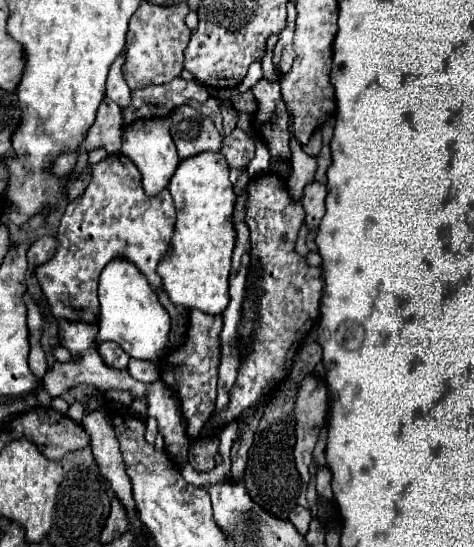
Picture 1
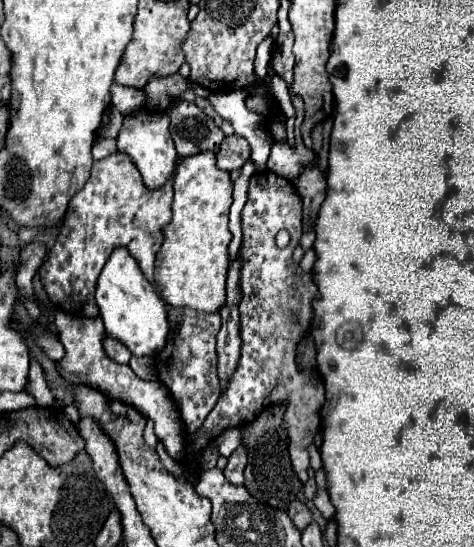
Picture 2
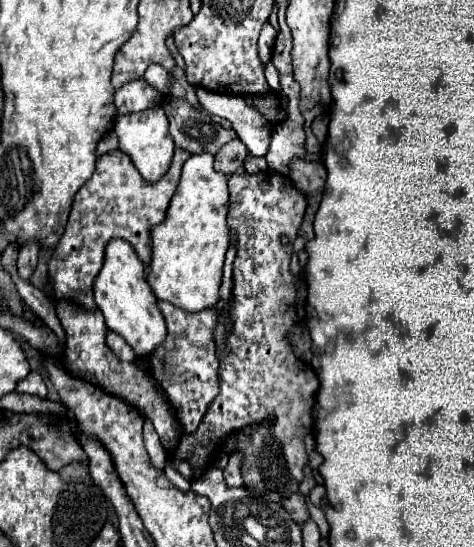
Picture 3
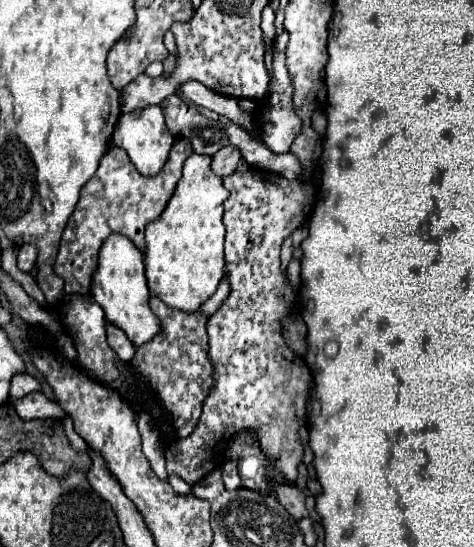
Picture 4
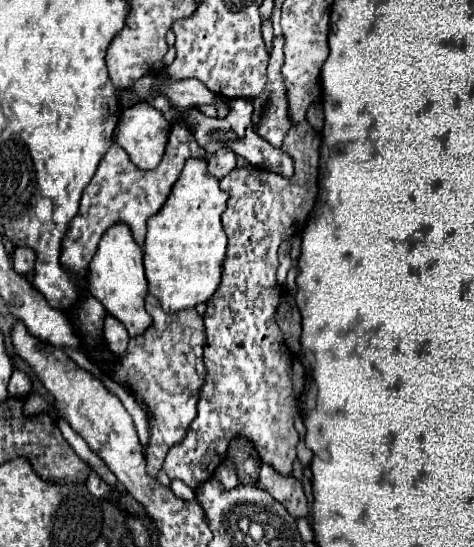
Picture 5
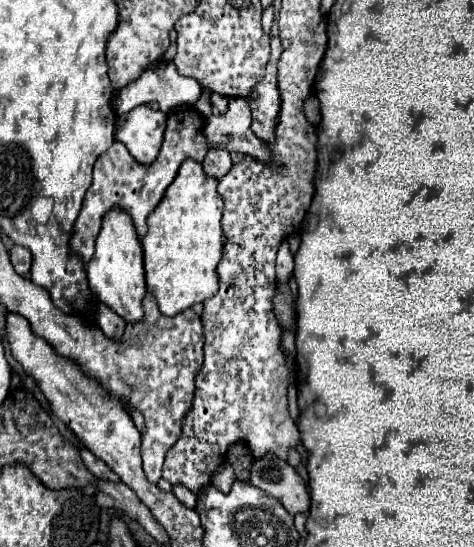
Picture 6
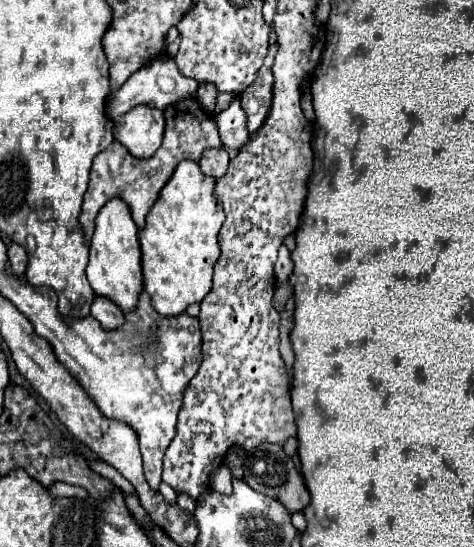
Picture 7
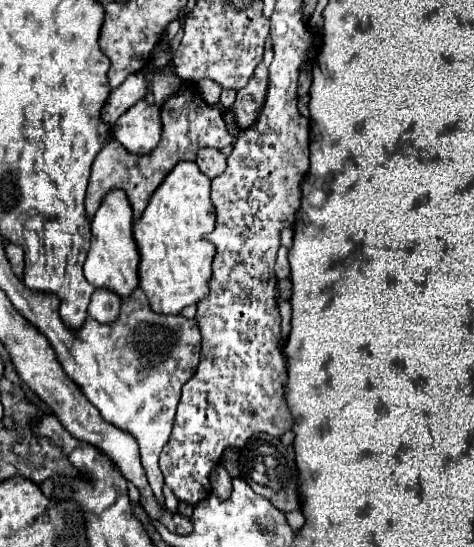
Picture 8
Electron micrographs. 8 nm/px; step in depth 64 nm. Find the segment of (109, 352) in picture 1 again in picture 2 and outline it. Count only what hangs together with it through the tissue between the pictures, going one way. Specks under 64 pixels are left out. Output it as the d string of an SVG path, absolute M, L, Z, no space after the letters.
M106 336L106 338L104 338L104 348L108 350L108 356L110 356L112 360L120 362L120 364L128 364L130 358L132 358L132 352L130 352L120 340L116 340L116 338Z

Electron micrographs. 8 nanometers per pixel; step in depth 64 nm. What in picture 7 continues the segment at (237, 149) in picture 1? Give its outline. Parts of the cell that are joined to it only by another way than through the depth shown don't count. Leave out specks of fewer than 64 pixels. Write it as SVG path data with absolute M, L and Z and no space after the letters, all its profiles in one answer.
M210 148L210 150L204 150L198 164L206 176L220 178L220 176L224 176L224 172L228 168L228 160L230 160L230 156L224 148Z

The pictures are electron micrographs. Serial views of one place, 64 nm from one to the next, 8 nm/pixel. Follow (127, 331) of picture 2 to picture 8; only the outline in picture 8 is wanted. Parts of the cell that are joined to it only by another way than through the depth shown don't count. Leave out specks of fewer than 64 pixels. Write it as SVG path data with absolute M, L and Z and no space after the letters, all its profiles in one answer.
M116 188L102 198L92 218L92 242L84 264L86 280L96 288L112 288L118 296L128 296L138 286L138 248L132 236L132 206L128 196Z

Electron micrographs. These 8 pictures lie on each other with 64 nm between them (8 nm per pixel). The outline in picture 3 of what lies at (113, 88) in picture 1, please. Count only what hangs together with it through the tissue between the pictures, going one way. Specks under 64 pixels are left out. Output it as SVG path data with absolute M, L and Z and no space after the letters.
M138 78L116 90L114 104L118 108L118 114L132 114L152 106L160 106L162 98L164 98L162 92L150 86L144 78Z

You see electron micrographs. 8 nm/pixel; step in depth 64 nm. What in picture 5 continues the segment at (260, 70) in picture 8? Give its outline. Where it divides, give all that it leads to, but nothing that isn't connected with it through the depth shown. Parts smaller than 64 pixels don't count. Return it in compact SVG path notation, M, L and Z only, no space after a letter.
M276 36L272 42L272 54L268 62L266 88L260 96L252 100L254 104L252 124L256 134L276 148L280 148L284 140L284 128L288 128L288 100L284 92L284 78L280 76L280 68L284 62L282 46L284 38Z

